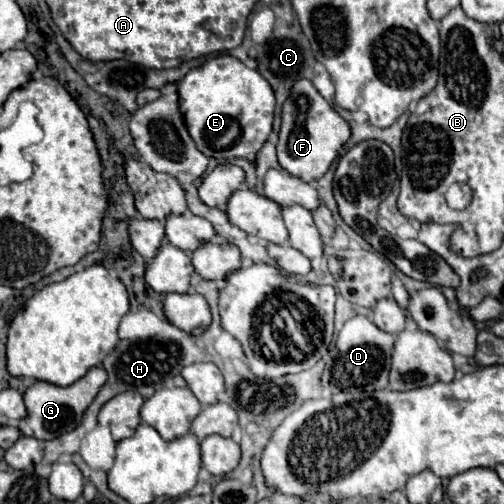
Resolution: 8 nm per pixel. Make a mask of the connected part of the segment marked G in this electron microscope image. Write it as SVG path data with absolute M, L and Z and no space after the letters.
M96 366L96 368L90 368L80 380L76 380L70 386L56 386L56 384L48 384L48 382L42 382L42 380L32 382L24 392L28 416L24 416L24 420L20 420L18 430L24 436L32 436L32 438L38 438L38 440L52 440L52 438L56 438L64 432L74 430L82 420L84 410L94 400L96 392L104 386L106 380L108 380L108 376L106 376L104 368Z

